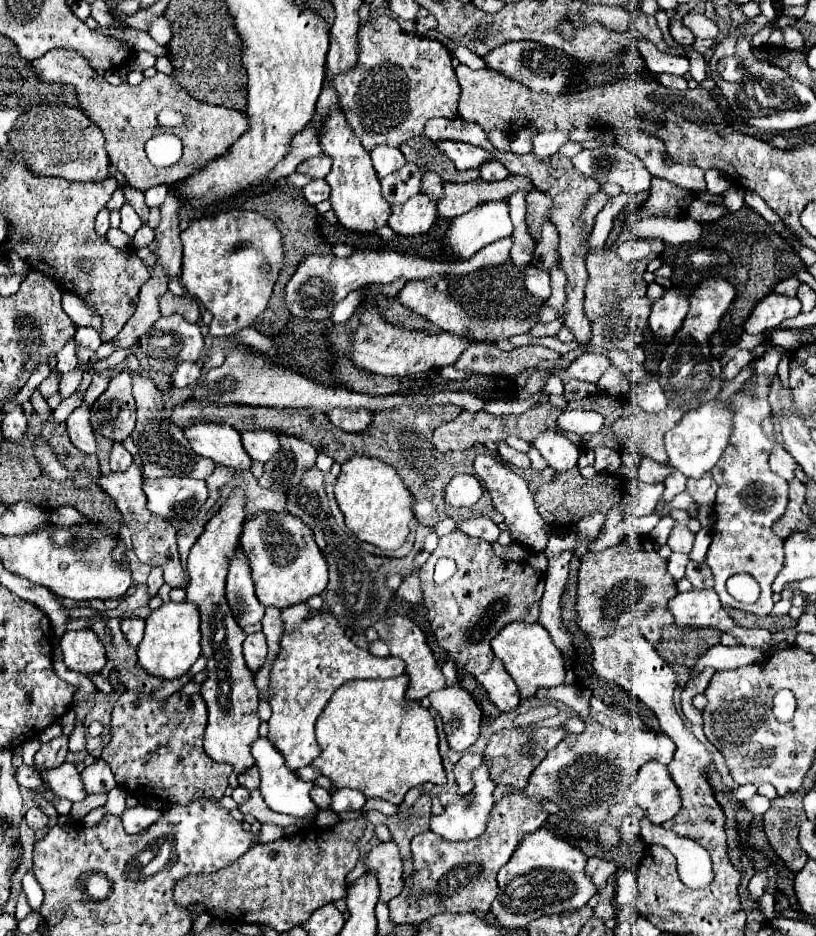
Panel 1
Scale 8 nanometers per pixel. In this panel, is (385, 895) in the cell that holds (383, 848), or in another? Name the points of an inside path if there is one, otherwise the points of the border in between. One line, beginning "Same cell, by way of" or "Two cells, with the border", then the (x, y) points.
Same cell, by way of (387, 872)

